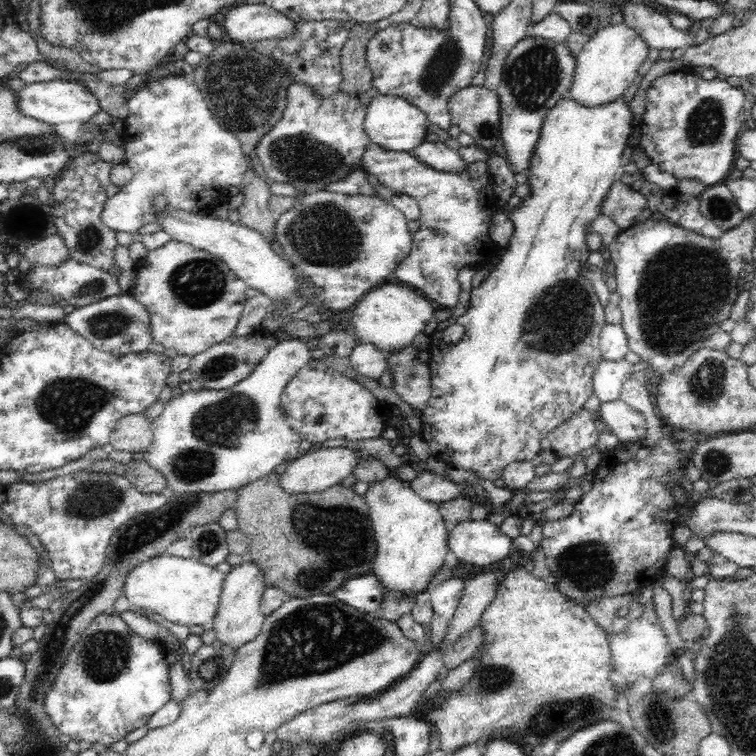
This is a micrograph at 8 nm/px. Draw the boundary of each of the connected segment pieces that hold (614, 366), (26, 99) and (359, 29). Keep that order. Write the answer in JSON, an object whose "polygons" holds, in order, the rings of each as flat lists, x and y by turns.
{"polygons":[[[606,361,598,364,592,376,593,394,600,402,614,402,620,398,620,390,630,372,636,372,639,365,627,361]],[[66,80,28,84,17,94,18,107,24,115,44,121,46,124,52,124,52,126,56,126,60,122,62,124,64,122,88,122,100,110,96,95,92,94,90,90,82,88,80,84]],[[356,23,341,50,341,90,357,96,373,87,372,69,368,68,366,46,378,32,377,23]]]}

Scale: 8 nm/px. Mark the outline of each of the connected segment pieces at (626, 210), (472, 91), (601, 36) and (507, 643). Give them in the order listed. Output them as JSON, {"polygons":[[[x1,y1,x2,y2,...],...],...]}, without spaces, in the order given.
{"polygons":[[[617,180,603,198,600,212,611,218,620,231,630,228,634,218,646,208,646,196]],[[472,85,458,89,458,92,452,94,447,100,447,110,451,114,453,124,459,126,461,132,473,136,476,146,487,152,501,150,499,98,496,91]],[[608,19,596,29,590,40,582,45,576,56,576,69,574,72,573,84,569,91,569,98,578,100,578,103,590,105,607,103,622,96,624,91,630,86,634,78,638,76,638,68,646,58,648,58,648,43,630,24,620,22,613,24]],[[517,567,512,571,508,571,504,574,504,578,500,578,500,582,496,584,496,598,486,608,484,614,480,616,479,623,484,627,484,642,482,642,482,646,478,646,476,653,478,666,476,666,472,678,460,690,453,692,450,697,447,697,447,700,444,701,440,708,432,708,430,712,424,714,426,723,432,726,432,730,440,736,440,748,446,754,452,754,452,752,456,752,456,748,464,748,464,746,480,742,480,740,500,738,500,736,504,736,504,730,510,730,510,738,516,744,522,746,524,750,532,752,534,746,540,746,540,744,544,744,548,740,562,742,562,740,573,736,574,732,580,731,580,728,588,728,590,724,602,722,602,720,610,720,614,716,614,704,616,704,616,696,620,692,618,692,618,686,614,686,610,682,610,672,614,670,610,652,611,638,608,638,608,634,592,619,590,613,578,601,568,599,556,587,556,583,550,579,535,577,531,572,525,570,524,567]]]}

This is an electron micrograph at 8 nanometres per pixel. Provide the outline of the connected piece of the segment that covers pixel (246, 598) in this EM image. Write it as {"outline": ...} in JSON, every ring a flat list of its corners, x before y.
{"outline":[[247,557,246,563,233,567,224,576,219,606,215,620,211,624,216,638,222,642,223,647,236,652,245,644,252,642,260,634,265,618,260,603,266,587,262,571,254,565,254,562,249,557]]}

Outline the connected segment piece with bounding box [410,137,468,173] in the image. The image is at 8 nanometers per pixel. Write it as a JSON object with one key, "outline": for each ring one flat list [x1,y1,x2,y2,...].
{"outline":[[444,137,437,142,424,141,421,145,414,147,410,153,430,164,430,167,438,169,438,171,452,171,452,173,462,172,466,169,466,161,460,157,457,150,448,147,444,141]]}

